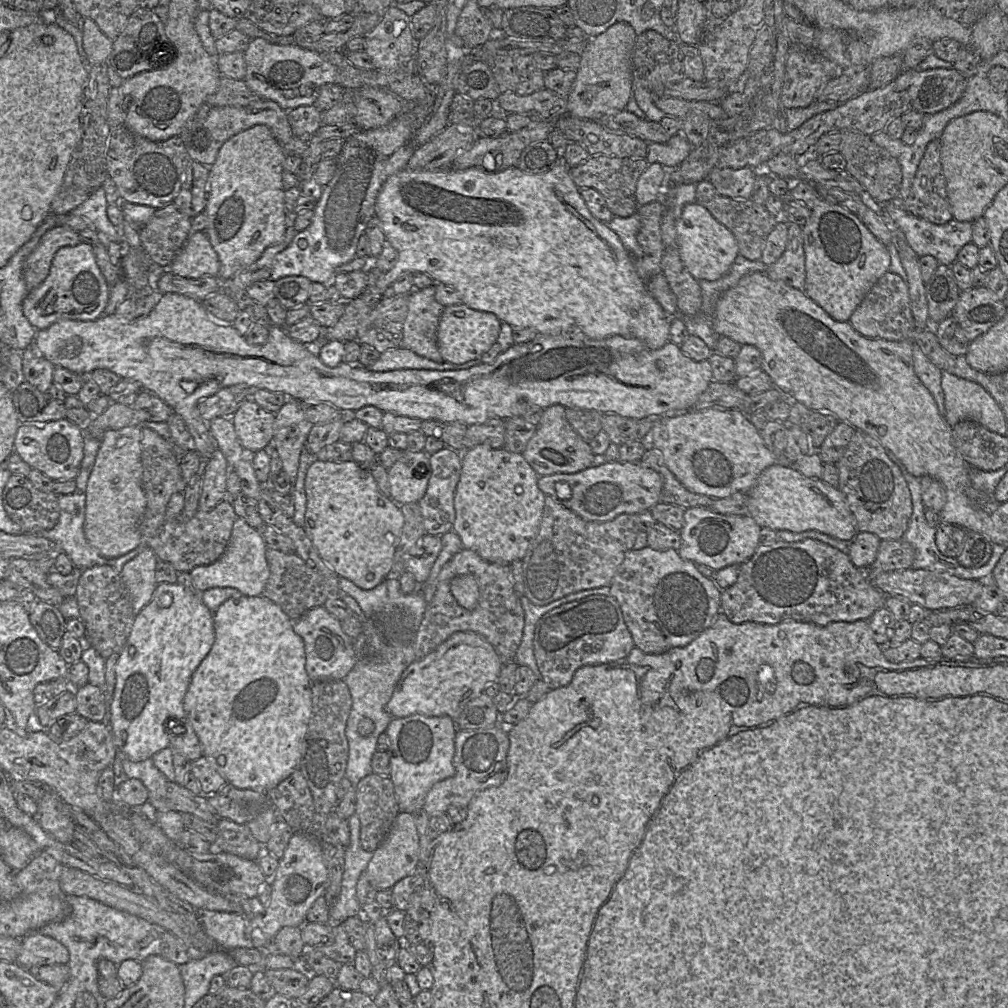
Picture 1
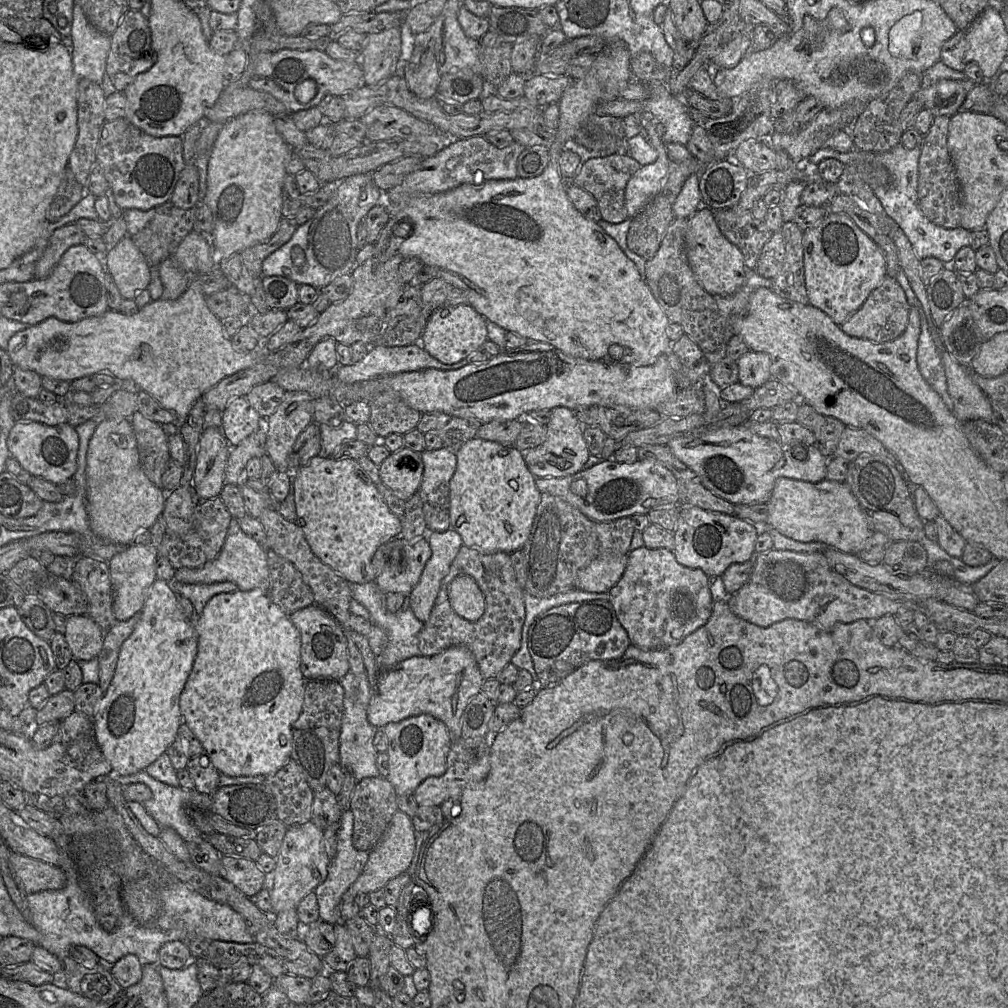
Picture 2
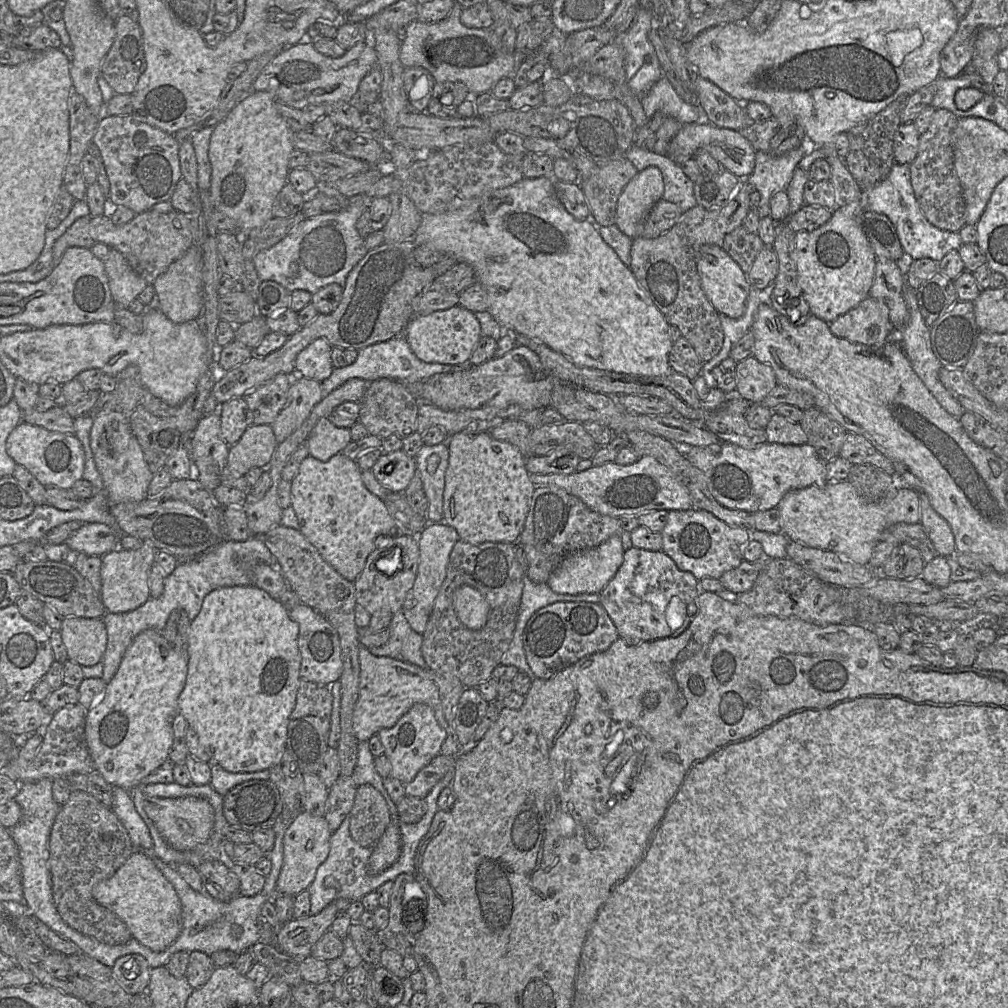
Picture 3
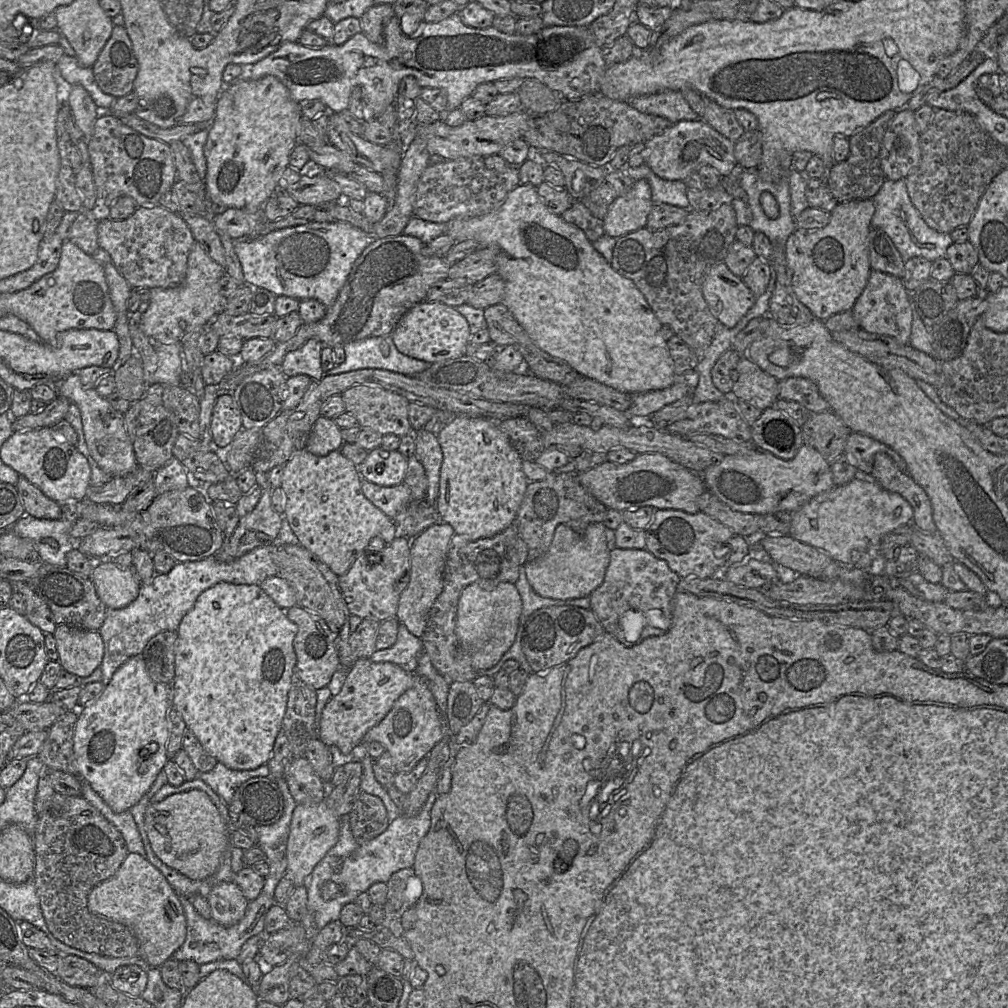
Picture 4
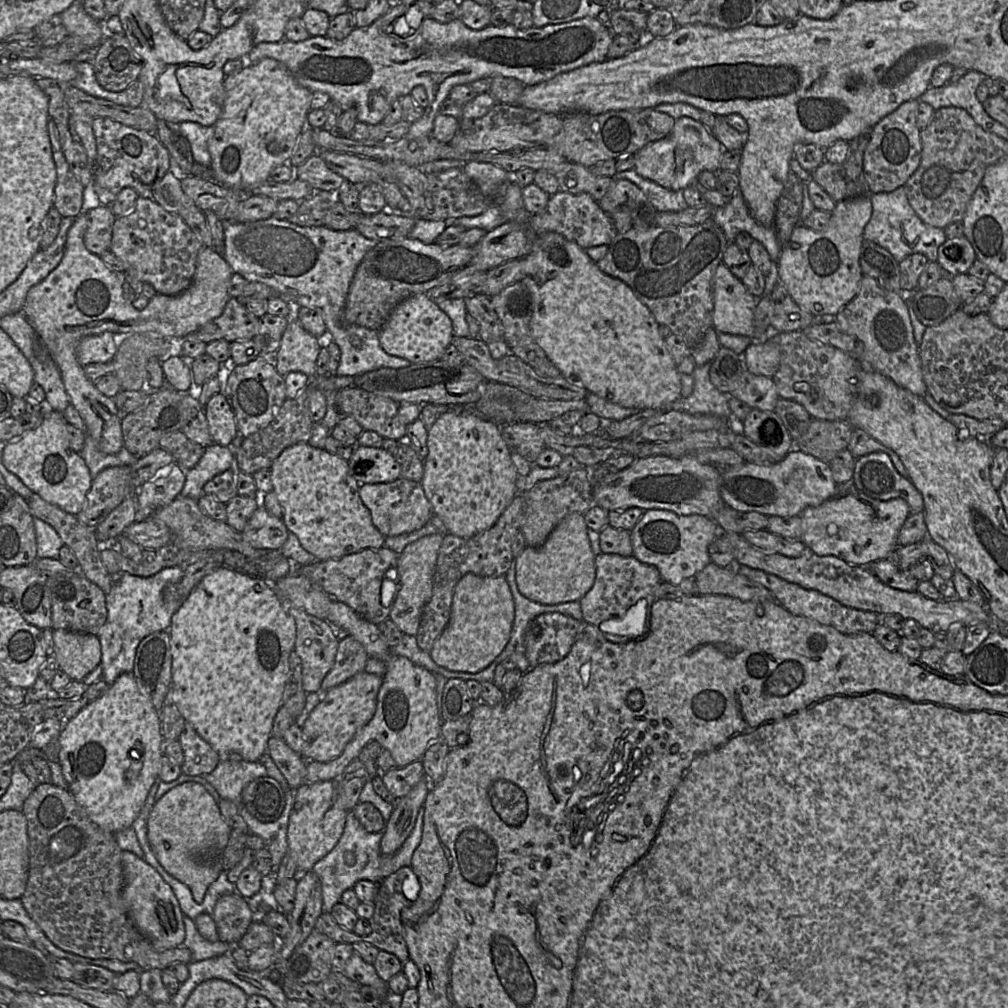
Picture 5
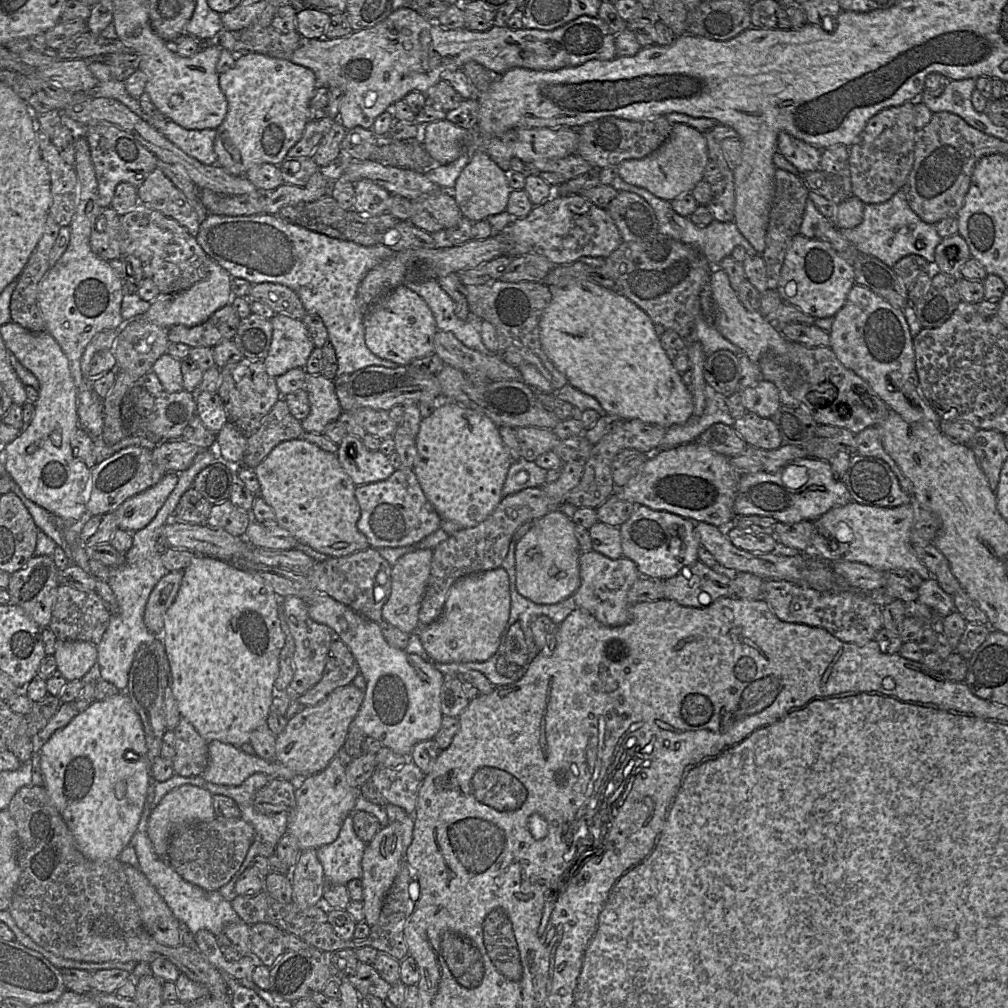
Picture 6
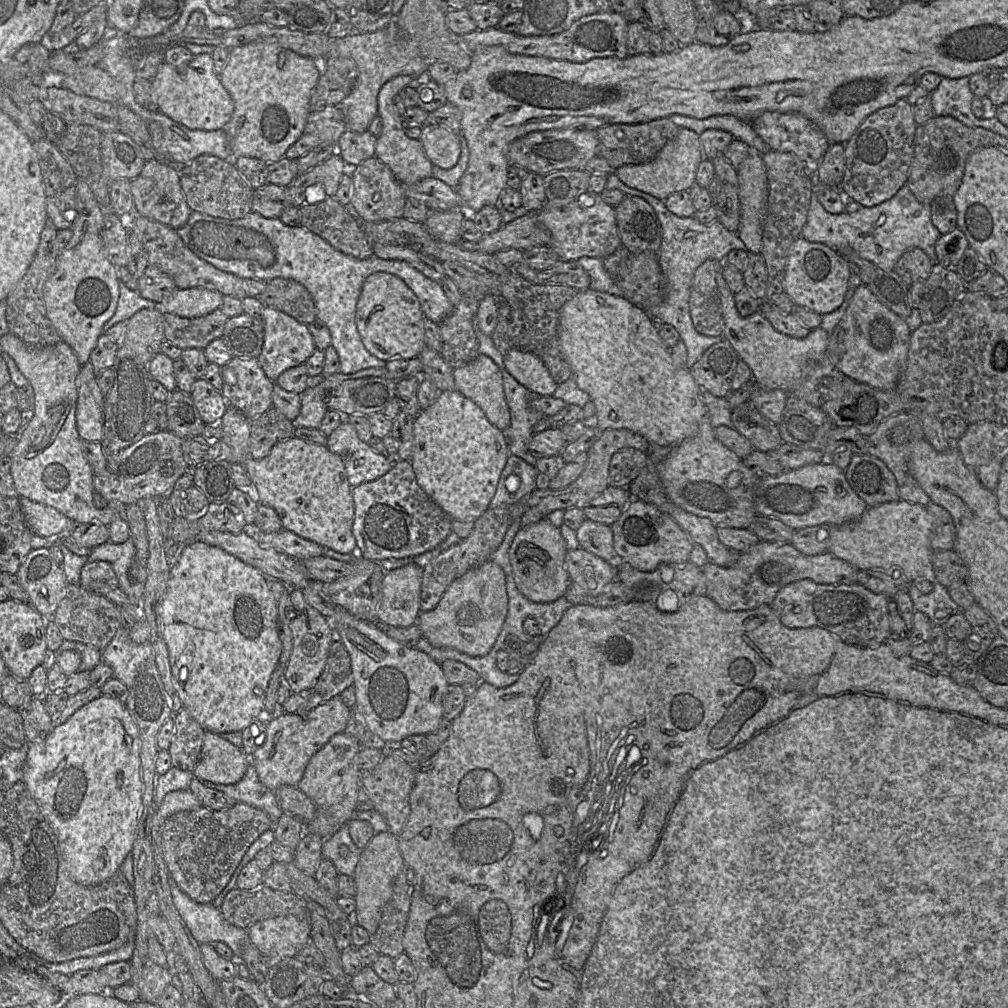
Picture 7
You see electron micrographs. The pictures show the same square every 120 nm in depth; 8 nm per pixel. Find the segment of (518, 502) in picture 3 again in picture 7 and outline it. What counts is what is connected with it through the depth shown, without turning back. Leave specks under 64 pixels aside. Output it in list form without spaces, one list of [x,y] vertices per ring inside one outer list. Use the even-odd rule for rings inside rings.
[[[457,390],[440,392],[432,405],[415,416],[409,461],[418,485],[452,520],[475,521],[489,509],[509,455],[504,432],[489,422],[476,403]]]

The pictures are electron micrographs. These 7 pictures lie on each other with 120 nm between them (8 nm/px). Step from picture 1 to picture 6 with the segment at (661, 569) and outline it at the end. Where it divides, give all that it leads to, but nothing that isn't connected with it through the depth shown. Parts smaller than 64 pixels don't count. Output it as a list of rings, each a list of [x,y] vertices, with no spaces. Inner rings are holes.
[[[591,550],[580,554],[579,569],[581,584],[572,595],[577,607],[604,625],[619,626],[625,623],[630,606],[628,591],[641,577],[635,562],[623,556],[618,559],[611,559]]]

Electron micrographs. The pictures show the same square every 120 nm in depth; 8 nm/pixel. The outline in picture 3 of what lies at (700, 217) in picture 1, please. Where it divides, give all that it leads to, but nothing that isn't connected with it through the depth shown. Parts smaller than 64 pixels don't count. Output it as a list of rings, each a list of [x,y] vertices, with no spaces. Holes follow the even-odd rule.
[[[704,245],[700,250],[697,269],[701,287],[716,311],[733,319],[741,317],[746,309],[750,284],[747,280],[747,275],[741,270],[740,266],[722,247]]]

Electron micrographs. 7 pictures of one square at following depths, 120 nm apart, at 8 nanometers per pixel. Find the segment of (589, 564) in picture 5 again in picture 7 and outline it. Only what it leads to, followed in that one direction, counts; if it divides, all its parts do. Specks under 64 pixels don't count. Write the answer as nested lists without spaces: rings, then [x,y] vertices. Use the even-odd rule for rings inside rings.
[[[547,518],[526,527],[521,527],[509,549],[510,563],[518,590],[530,601],[537,603],[553,602],[565,595],[570,577],[565,568],[568,552],[560,528]]]

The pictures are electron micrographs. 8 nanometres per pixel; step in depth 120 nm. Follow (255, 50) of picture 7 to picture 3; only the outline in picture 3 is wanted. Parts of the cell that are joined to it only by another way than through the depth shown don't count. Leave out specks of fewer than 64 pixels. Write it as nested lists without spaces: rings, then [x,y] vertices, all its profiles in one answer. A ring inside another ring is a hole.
[[[252,91],[214,126],[210,138],[212,204],[236,222],[237,236],[247,235],[274,217],[274,201],[288,182],[294,132],[278,113],[276,102],[267,91]]]

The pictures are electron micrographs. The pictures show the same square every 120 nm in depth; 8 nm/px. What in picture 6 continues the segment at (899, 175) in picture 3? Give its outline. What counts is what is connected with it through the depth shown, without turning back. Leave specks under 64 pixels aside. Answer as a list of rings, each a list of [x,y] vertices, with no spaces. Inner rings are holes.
[[[903,190],[897,191],[886,202],[865,204],[862,222],[854,228],[838,228],[838,231],[858,252],[874,256],[891,268],[910,254],[922,256],[930,264],[934,263],[935,248],[943,239],[935,224],[924,222],[910,208]]]

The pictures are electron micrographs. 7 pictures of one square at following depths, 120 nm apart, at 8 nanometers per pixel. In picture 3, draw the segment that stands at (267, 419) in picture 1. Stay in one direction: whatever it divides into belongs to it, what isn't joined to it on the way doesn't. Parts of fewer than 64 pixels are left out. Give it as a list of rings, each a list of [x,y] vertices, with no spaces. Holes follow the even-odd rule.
[[[243,397],[220,404],[220,429],[224,441],[232,446],[253,423],[253,414]]]

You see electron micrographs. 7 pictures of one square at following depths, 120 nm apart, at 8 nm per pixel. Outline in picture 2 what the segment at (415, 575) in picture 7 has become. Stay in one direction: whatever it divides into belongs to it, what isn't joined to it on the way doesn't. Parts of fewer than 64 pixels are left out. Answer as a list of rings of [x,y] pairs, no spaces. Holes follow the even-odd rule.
[[[453,529],[444,532],[428,532],[426,538],[431,557],[426,562],[418,583],[408,595],[409,609],[425,623],[431,613],[440,590],[441,581],[463,544],[461,536]]]

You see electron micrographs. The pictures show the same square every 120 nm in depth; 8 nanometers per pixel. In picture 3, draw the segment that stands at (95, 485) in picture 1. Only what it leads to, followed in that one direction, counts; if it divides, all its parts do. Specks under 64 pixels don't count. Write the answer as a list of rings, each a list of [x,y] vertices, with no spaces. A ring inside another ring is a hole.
[[[116,410],[95,414],[90,430],[89,445],[111,505],[120,502],[142,501],[148,498],[148,487],[153,474],[131,431],[128,415]]]

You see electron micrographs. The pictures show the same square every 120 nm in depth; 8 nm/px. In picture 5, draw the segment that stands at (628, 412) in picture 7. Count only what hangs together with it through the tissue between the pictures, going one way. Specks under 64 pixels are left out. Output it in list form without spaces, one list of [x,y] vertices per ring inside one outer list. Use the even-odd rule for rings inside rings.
[[[547,232],[533,236],[531,251],[520,260],[524,275],[521,282],[528,290],[531,298],[532,315],[530,329],[532,337],[562,376],[576,382],[589,392],[625,408],[671,410],[671,405],[676,403],[681,396],[680,373],[677,371],[676,364],[665,346],[664,338],[659,334],[659,324],[654,319],[650,310],[636,297],[628,285],[620,279],[602,272],[596,262],[585,253],[583,248],[556,232]]]

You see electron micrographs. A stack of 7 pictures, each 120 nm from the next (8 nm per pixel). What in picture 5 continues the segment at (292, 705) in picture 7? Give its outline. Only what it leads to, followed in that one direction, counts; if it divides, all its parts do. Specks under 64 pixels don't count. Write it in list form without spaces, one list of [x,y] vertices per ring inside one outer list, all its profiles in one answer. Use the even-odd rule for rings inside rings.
[[[353,636],[338,640],[334,665],[323,679],[320,691],[328,691],[364,671],[368,658],[363,645]]]

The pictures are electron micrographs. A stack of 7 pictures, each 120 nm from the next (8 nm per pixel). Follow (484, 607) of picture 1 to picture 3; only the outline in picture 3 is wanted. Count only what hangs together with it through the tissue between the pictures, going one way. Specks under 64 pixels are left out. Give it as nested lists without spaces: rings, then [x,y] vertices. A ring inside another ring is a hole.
[[[459,539],[449,556],[447,575],[434,601],[434,606],[422,634],[422,656],[427,667],[438,673],[447,673],[460,680],[465,688],[477,688],[492,677],[493,670],[500,665],[501,658],[512,642],[523,590],[523,570],[516,559],[516,544],[485,542],[472,545]],[[461,585],[477,589],[487,600],[490,609],[485,626],[479,630],[465,627],[458,619],[453,607],[453,593]]]

